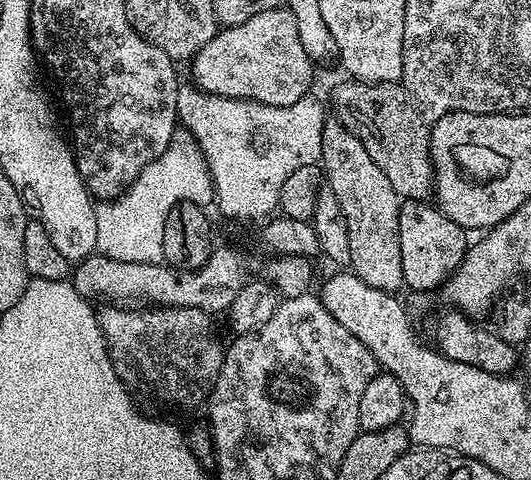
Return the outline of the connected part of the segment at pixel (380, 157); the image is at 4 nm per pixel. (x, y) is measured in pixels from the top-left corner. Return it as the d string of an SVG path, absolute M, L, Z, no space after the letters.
M348 78L344 81L335 92L332 93L329 100L329 107L332 107L334 118L341 121L341 125L345 125L345 129L349 129L349 133L353 133L353 137L357 137L357 141L361 141L361 145L365 145L365 149L369 153L369 157L373 157L377 169L381 169L381 173L385 173L385 177L389 177L389 185L393 185L393 189L398 193L400 200L403 201L427 201L432 198L433 188L435 185L435 169L431 165L431 140L429 138L429 127L419 112L415 110L412 100L409 98L402 86L394 83L361 83L357 79Z

